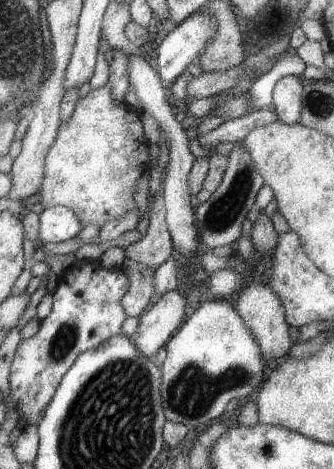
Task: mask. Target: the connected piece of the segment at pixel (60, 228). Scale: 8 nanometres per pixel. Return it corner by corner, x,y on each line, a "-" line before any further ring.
65,206
38,208
37,213
39,215
37,240
41,245
46,242
68,240
77,236
82,228
77,214

